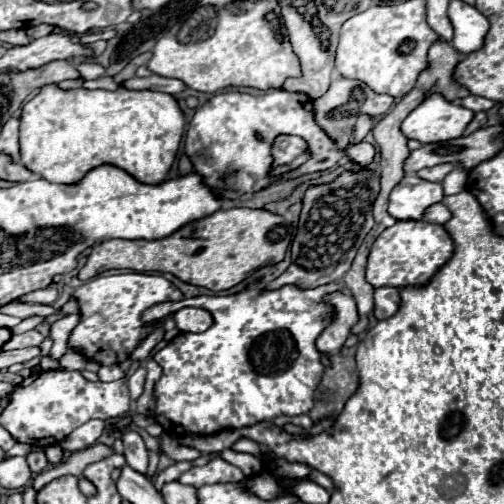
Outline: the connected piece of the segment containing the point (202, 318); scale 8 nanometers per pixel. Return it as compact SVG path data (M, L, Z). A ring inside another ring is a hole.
M181 308L173 314L173 322L181 332L205 332L213 324L213 316L201 308Z

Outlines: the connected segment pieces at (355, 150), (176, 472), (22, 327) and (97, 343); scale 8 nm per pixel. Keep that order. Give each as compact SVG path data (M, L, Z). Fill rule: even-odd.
M353 142L353 144L349 144L347 148L345 148L345 154L347 154L347 158L357 166L357 168L353 168L353 170L359 170L359 168L367 168L371 162L373 162L373 158L375 158L375 148L373 148L373 144L369 144L369 142Z
M188 461L175 462L173 466L170 466L169 468L163 470L158 475L156 475L154 479L155 488L157 488L157 490L160 491L165 483L177 480L179 476L183 472L189 470L189 468L191 468L191 462Z
M34 316L21 321L18 325L11 329L12 334L22 334L26 331L32 330L40 323L44 322L45 317Z
M125 272L111 276L97 276L87 284L79 286L73 294L81 308L81 324L73 330L69 344L77 348L85 358L97 360L99 364L117 364L129 358L135 346L151 332L151 326L141 322L141 314L165 300L181 300L181 290L167 278L157 274Z

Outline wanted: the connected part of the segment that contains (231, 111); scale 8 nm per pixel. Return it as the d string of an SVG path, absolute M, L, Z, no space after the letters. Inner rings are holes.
M283 88L257 96L243 92L215 94L195 112L185 136L185 154L193 162L193 172L199 174L205 186L223 200L241 200L245 194L257 194L273 184L281 184L303 174L327 172L345 156L343 150L333 146L333 140L325 130L317 126L313 118L313 100L307 94L287 92ZM255 132L259 132L263 140L257 140ZM279 134L301 136L309 146L309 160L297 168L297 174L273 176L273 164L269 158L261 158L273 156L271 148Z

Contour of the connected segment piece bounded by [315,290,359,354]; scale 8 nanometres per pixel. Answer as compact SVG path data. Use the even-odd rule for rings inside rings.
M343 290L325 294L323 302L329 304L329 306L333 306L333 320L331 320L329 326L319 334L315 346L319 348L319 352L335 354L335 352L341 350L343 342L345 342L347 336L351 334L351 328L359 322L357 304L355 304L353 296L347 294L347 292L343 292Z

